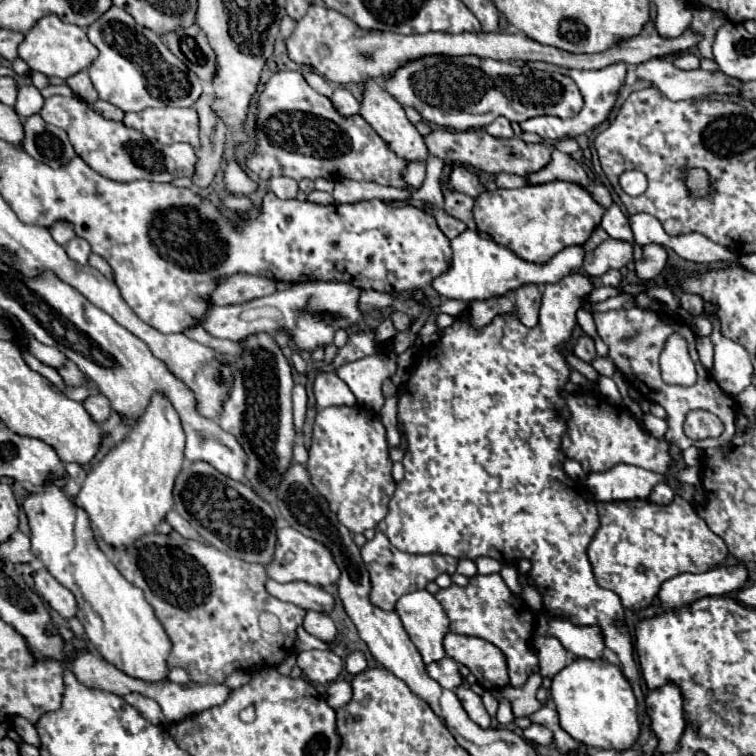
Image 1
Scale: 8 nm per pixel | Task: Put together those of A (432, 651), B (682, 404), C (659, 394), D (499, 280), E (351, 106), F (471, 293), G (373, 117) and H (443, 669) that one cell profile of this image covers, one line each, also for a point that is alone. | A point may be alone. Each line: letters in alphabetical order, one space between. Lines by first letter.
A
B C
D F
E
G
H

